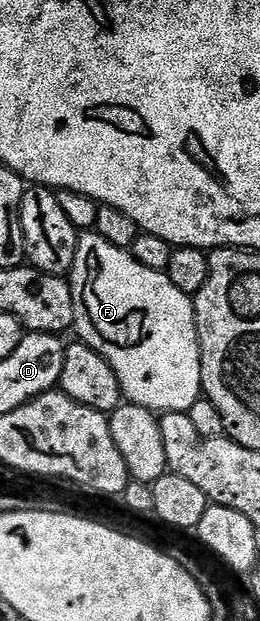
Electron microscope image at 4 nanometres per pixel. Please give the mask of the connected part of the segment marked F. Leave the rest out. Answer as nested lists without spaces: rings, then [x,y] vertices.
[[[86,230],[78,237],[76,258],[70,267],[68,279],[72,302],[74,303],[73,331],[78,332],[77,339],[81,343],[86,344],[92,350],[96,350],[96,354],[103,356],[108,362],[108,366],[112,366],[112,370],[116,370],[116,378],[120,378],[123,397],[129,403],[144,406],[155,414],[161,414],[163,412],[189,412],[192,402],[203,399],[200,346],[198,345],[198,327],[194,317],[194,301],[180,290],[176,290],[176,286],[172,286],[172,282],[166,277],[165,272],[148,270],[148,266],[140,266],[140,262],[136,262],[136,258],[132,258],[127,249],[112,246],[112,242],[104,242],[104,238],[100,238],[97,232]]]

